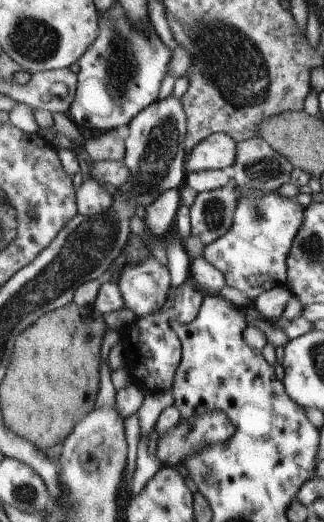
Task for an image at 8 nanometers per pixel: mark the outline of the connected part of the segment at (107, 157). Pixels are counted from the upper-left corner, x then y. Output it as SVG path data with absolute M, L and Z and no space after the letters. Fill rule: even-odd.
M116 129L107 131L99 137L88 139L83 148L87 159L94 163L102 161L122 162L127 153L126 141L116 132Z

